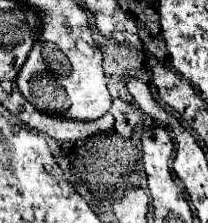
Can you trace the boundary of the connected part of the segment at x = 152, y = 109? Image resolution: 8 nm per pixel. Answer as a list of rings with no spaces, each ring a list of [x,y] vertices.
[[[131,78],[129,84],[127,84],[127,90],[131,92],[131,96],[135,96],[135,100],[137,100],[137,104],[141,106],[143,112],[147,112],[147,114],[153,116],[153,118],[163,118],[163,120],[167,118],[167,112],[165,112],[163,106],[153,98],[153,94],[151,94],[151,90],[149,90],[147,84],[143,84],[141,80]]]

